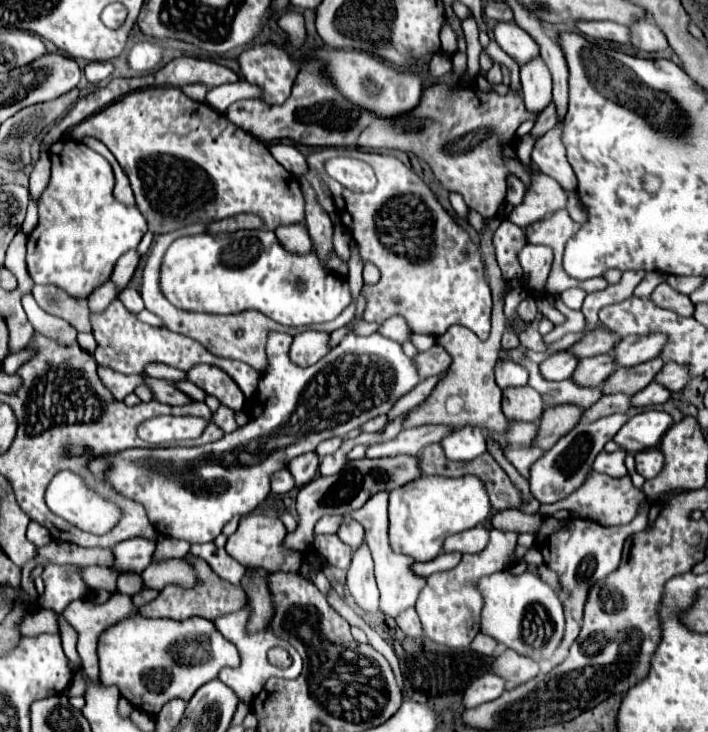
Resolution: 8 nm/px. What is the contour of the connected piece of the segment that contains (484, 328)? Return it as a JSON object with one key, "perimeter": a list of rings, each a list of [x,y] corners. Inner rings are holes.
{"perimeter":[[[348,147],[320,149],[308,157],[308,165],[314,171],[308,169],[304,179],[308,179],[310,185],[316,189],[318,201],[328,213],[332,213],[334,201],[326,183],[320,179],[324,163],[328,175],[346,187],[344,189],[342,185],[324,177],[338,205],[338,215],[342,215],[344,225],[348,221],[348,229],[354,235],[354,241],[358,243],[362,259],[372,261],[380,269],[380,281],[376,285],[362,287],[362,295],[366,299],[364,321],[384,323],[388,317],[400,315],[404,317],[412,333],[426,333],[440,337],[442,333],[446,333],[448,327],[462,325],[474,331],[478,339],[482,341],[488,339],[492,291],[484,277],[484,263],[480,257],[480,249],[470,239],[470,235],[438,203],[434,191],[394,155],[370,153]],[[376,177],[378,177],[376,191],[364,193],[374,189]],[[446,241],[454,243],[452,249],[446,249]]]}

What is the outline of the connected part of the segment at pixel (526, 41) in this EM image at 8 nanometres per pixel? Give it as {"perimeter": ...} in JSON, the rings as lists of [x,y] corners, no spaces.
{"perimeter":[[[498,23],[494,27],[494,39],[518,65],[526,65],[534,57],[540,57],[538,43],[524,29],[516,27],[516,23]]]}

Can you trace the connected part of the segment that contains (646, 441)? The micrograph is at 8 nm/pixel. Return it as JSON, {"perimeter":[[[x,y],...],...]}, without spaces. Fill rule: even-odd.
{"perimeter":[[[642,411],[626,421],[626,425],[614,435],[614,441],[622,445],[622,439],[634,439],[642,449],[654,449],[672,423],[672,417],[664,411]]]}

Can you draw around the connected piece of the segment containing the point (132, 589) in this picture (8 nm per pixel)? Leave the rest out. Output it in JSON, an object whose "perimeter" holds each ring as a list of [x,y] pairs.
{"perimeter":[[[128,573],[128,575],[120,575],[116,581],[116,591],[118,593],[126,593],[126,595],[134,595],[138,591],[144,589],[142,577],[136,573]]]}

